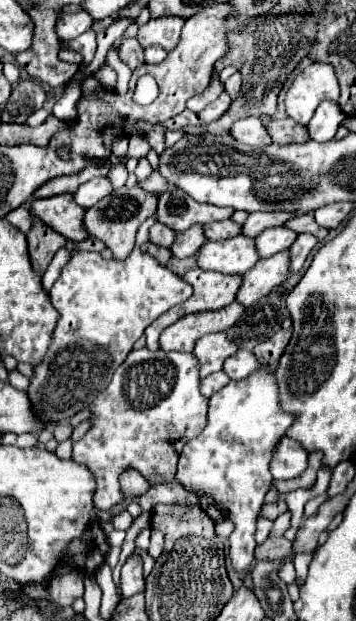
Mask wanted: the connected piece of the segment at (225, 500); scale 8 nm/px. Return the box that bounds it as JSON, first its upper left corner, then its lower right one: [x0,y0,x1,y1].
[177,365,297,571]

